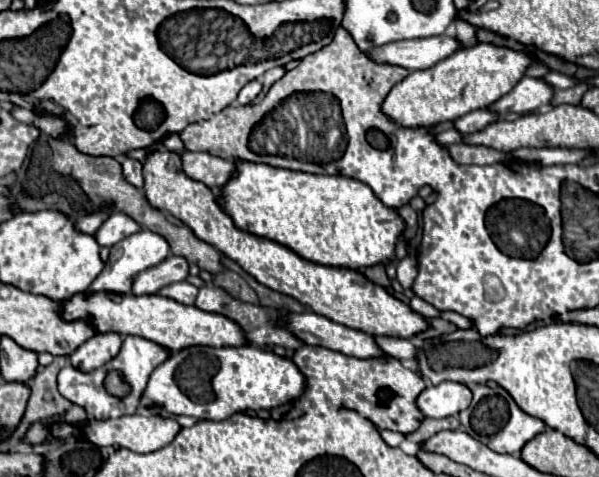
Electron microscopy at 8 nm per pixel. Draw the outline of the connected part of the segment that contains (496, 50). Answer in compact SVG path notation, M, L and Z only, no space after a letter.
M475 44L459 48L449 58L427 70L415 70L391 88L383 102L383 112L403 128L435 126L439 122L457 120L467 112L489 108L493 102L509 94L515 84L533 66L533 58L523 50L511 50L497 44Z

